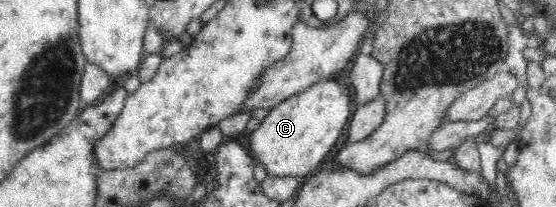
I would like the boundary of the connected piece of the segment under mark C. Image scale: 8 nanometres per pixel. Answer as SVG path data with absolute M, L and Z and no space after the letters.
M331 78L314 83L270 110L260 127L247 137L252 156L261 159L267 174L279 177L291 175L304 180L325 161L337 139L343 135L351 115L351 92L346 85Z

